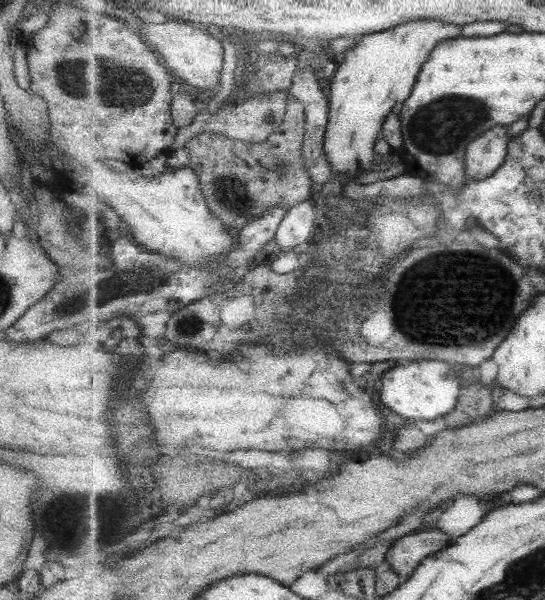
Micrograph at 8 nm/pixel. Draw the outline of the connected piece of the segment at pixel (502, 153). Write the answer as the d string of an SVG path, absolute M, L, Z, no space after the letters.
M508 125L495 126L489 133L476 139L468 149L468 179L481 181L501 170L507 163L513 141Z

